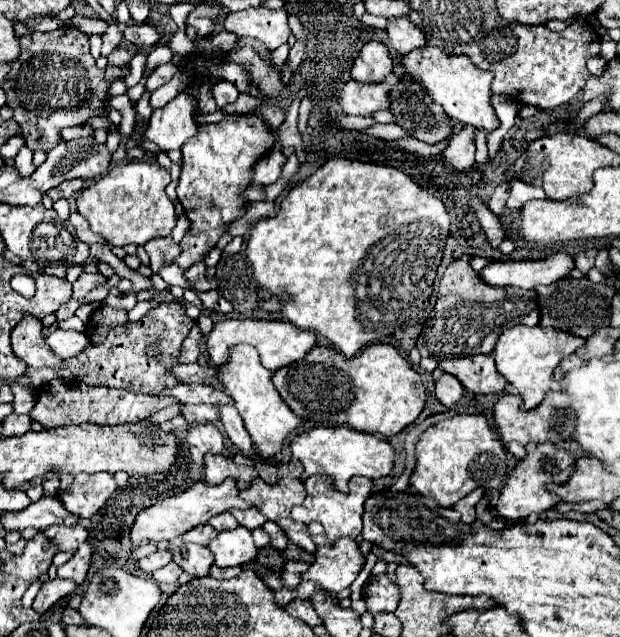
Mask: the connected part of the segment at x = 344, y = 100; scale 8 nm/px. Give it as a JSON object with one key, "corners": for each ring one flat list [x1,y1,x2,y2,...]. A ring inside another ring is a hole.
{"corners":[[356,80,346,82,340,92,338,100,344,114,352,116,370,116,376,110,388,108,388,92,390,84,362,84]]}

